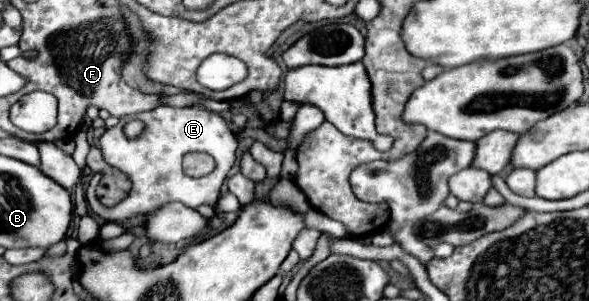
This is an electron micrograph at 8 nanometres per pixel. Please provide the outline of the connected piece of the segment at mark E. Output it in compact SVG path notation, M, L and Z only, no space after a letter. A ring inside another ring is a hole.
M162 105L158 109L138 113L136 117L122 117L116 127L106 129L104 135L100 137L100 151L102 151L104 161L110 167L128 175L128 179L132 181L132 189L130 189L128 197L124 201L120 201L118 205L104 207L102 203L98 203L98 197L94 193L98 181L102 179L102 173L96 173L86 191L88 205L104 221L124 221L124 219L130 219L136 215L148 215L172 201L180 201L192 209L196 209L202 203L216 205L216 201L220 197L220 187L222 187L230 167L234 165L236 147L238 147L236 137L228 129L226 121L218 113L212 113L202 107ZM130 119L140 119L144 123L144 131L134 139L128 139L124 133L124 125ZM196 151L208 153L216 159L216 169L210 175L204 175L198 179L188 177L182 171L182 157L186 153L196 153Z

